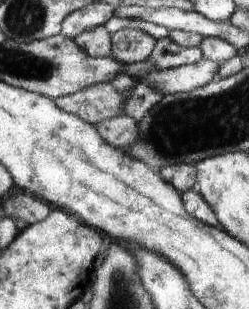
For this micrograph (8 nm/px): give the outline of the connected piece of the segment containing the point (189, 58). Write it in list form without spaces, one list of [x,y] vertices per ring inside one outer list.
[[[164,41],[156,46],[151,58],[147,61],[155,68],[165,70],[197,64],[202,55],[203,51],[200,48],[190,49]]]

